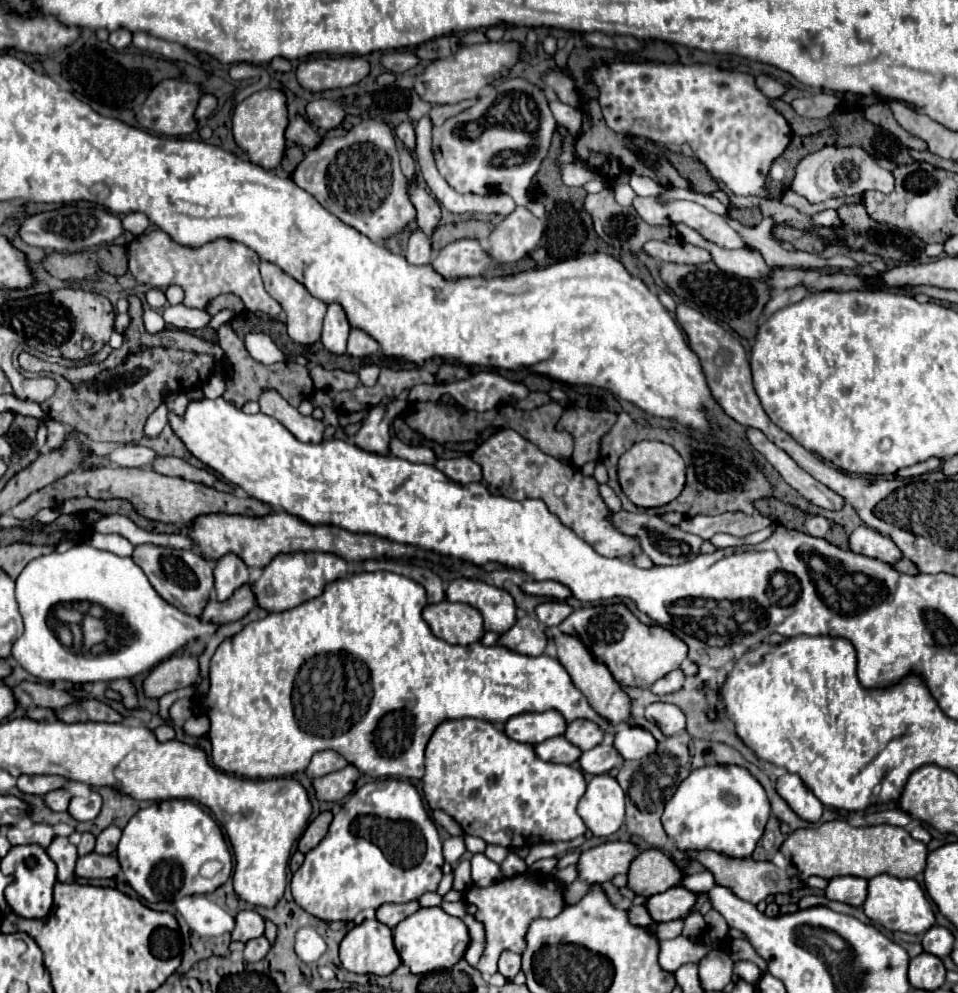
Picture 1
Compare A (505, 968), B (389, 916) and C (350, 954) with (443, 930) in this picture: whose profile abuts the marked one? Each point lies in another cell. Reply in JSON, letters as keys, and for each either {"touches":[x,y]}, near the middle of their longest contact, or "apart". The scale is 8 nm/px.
{"A":"apart","B":{"touches":[405,917]},"C":{"touches":[395,947]}}

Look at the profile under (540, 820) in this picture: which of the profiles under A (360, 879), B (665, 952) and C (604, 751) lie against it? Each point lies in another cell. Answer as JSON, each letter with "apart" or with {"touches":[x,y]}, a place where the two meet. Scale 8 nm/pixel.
{"A":{"touches":[424,801]},"B":"apart","C":{"touches":[580,768]}}

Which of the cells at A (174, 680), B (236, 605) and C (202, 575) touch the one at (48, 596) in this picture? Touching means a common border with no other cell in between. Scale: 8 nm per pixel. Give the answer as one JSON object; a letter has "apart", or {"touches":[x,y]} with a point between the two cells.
{"A":{"touches":[161,661]},"B":{"touches":[211,619]},"C":{"touches":[158,592]}}

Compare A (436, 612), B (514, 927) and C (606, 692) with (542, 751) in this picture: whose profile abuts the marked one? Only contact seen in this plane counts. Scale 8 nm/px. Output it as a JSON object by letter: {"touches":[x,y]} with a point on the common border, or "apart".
{"A":"apart","B":"apart","C":"apart"}

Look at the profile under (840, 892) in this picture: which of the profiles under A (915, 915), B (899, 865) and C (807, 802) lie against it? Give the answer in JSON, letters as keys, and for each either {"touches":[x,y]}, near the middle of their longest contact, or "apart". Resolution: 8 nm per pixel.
{"A":{"touches":[865,892]},"B":{"touches":[849,875]},"C":"apart"}

